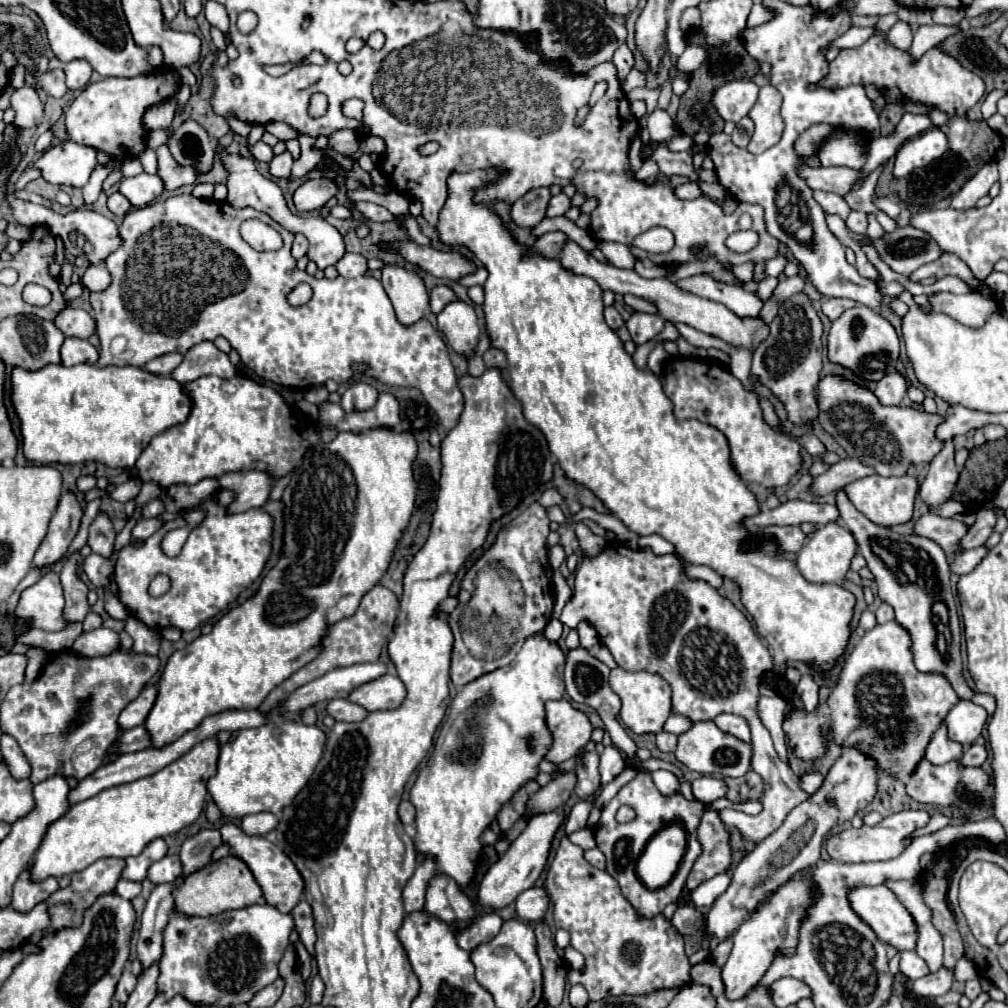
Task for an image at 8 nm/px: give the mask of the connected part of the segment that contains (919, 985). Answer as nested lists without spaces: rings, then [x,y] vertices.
[[[941,967],[939,971],[917,979],[911,985],[911,993],[917,997],[939,997],[951,989],[951,983],[953,983],[953,971]]]

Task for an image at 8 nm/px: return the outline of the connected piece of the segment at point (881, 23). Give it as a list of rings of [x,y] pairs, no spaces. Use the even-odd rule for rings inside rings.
[[[895,13],[881,15],[877,21],[877,35],[873,35],[869,41],[865,41],[857,49],[843,49],[831,63],[829,63],[829,75],[825,77],[827,87],[847,87],[847,85],[865,85],[873,83],[883,89],[899,87],[903,97],[913,99],[917,103],[933,105],[941,111],[945,111],[949,117],[965,115],[967,109],[971,109],[981,95],[985,93],[985,83],[981,77],[973,75],[971,71],[965,71],[955,59],[949,59],[939,47],[929,49],[917,63],[911,61],[907,51],[895,49],[887,41],[887,31],[895,25]]]

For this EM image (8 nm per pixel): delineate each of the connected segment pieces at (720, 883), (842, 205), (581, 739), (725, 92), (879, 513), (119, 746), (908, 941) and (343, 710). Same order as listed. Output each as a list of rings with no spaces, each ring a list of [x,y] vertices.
[[[719,873],[713,879],[701,883],[695,891],[691,891],[691,903],[695,907],[711,907],[717,895],[721,895],[729,887],[729,873]]]
[[[813,191],[813,199],[823,207],[825,213],[829,215],[839,215],[841,219],[847,219],[849,215],[849,205],[843,201],[843,197],[835,195],[835,193],[827,193],[827,191]]]
[[[565,699],[545,703],[545,723],[553,737],[553,743],[545,755],[551,763],[571,759],[591,739],[593,727],[589,719],[581,711],[573,709]]]
[[[729,81],[715,89],[711,97],[711,105],[717,115],[725,121],[741,121],[757,101],[759,87],[751,81]]]
[[[871,475],[863,477],[857,481],[851,481],[843,487],[845,495],[849,501],[855,505],[857,511],[861,511],[867,519],[881,527],[891,527],[899,525],[911,519],[913,515],[913,493],[917,493],[917,479],[903,475],[903,477],[881,477],[881,475]]]
[[[133,727],[129,731],[123,731],[117,741],[109,747],[109,753],[135,753],[135,751],[141,751],[141,749],[147,749],[151,745],[149,741],[149,735],[145,731],[145,727]]]
[[[861,885],[861,887],[853,887],[847,893],[847,901],[849,901],[851,909],[859,915],[859,919],[863,923],[867,923],[875,931],[875,935],[879,937],[879,941],[895,947],[897,951],[915,949],[917,929],[913,927],[913,917],[909,915],[909,911],[905,911],[903,903],[885,885],[875,885],[875,887]]]
[[[333,699],[327,705],[327,713],[335,717],[335,721],[361,721],[369,715],[367,709],[349,701],[349,699]]]

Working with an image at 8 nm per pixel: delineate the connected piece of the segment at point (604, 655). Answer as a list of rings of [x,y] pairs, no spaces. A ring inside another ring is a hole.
[[[598,643],[592,648],[590,648],[589,652],[593,657],[605,663],[610,669],[614,669],[618,667],[611,653],[602,643]]]

